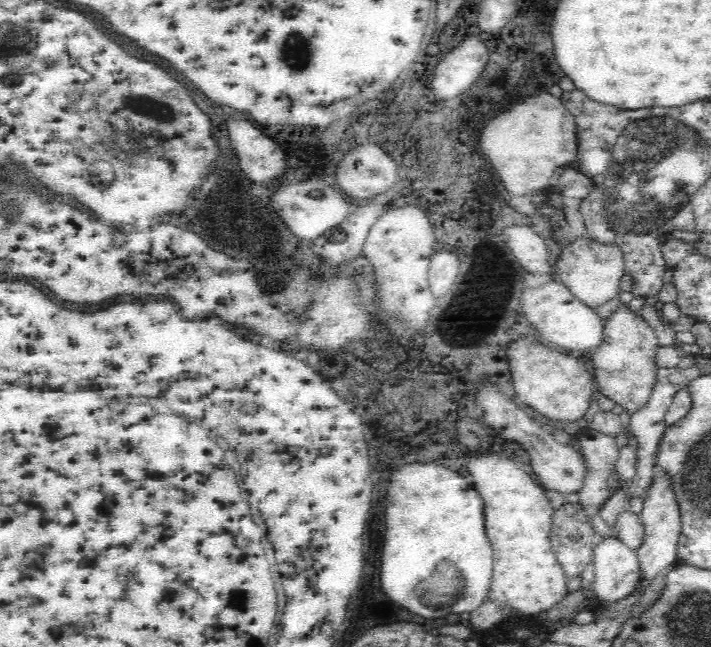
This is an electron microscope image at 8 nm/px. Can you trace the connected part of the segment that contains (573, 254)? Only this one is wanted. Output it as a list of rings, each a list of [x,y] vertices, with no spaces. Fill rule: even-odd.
[[[582,236],[574,239],[572,242],[564,242],[562,250],[556,256],[555,262],[556,279],[562,281],[569,287],[570,292],[581,298],[587,306],[597,307],[600,304],[608,302],[619,294],[620,278],[625,274],[625,256],[620,242],[602,242],[601,239]]]

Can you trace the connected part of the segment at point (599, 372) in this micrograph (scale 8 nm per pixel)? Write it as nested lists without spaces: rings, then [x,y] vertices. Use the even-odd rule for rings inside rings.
[[[621,302],[620,306],[608,316],[603,322],[603,342],[595,350],[590,352],[590,360],[594,368],[594,380],[598,382],[594,386],[596,394],[601,394],[617,402],[629,413],[634,413],[639,407],[642,407],[648,401],[648,394],[652,389],[655,380],[657,368],[654,365],[654,358],[659,348],[656,334],[651,324],[642,316],[640,312],[634,312],[628,303]]]

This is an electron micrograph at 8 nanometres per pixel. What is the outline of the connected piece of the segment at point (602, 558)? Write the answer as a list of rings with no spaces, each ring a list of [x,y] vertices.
[[[605,538],[594,547],[594,554],[593,593],[598,597],[598,600],[607,604],[617,604],[617,602],[629,600],[630,597],[638,596],[641,590],[649,585],[650,579],[645,578],[645,574],[642,572],[637,551],[630,550],[620,539]]]

